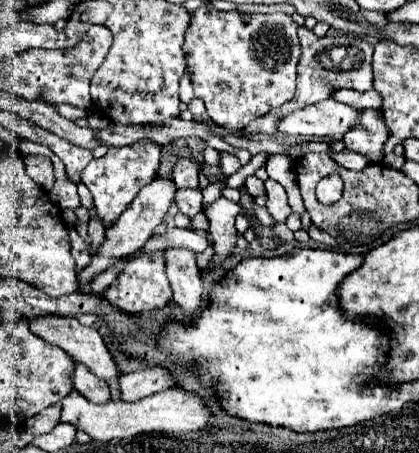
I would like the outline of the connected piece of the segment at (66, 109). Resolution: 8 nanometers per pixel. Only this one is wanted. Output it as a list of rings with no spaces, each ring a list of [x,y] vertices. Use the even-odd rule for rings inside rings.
[[[55,104],[56,112],[60,112],[64,118],[68,120],[78,120],[78,118],[86,118],[86,110],[82,108],[74,108],[70,104]]]

